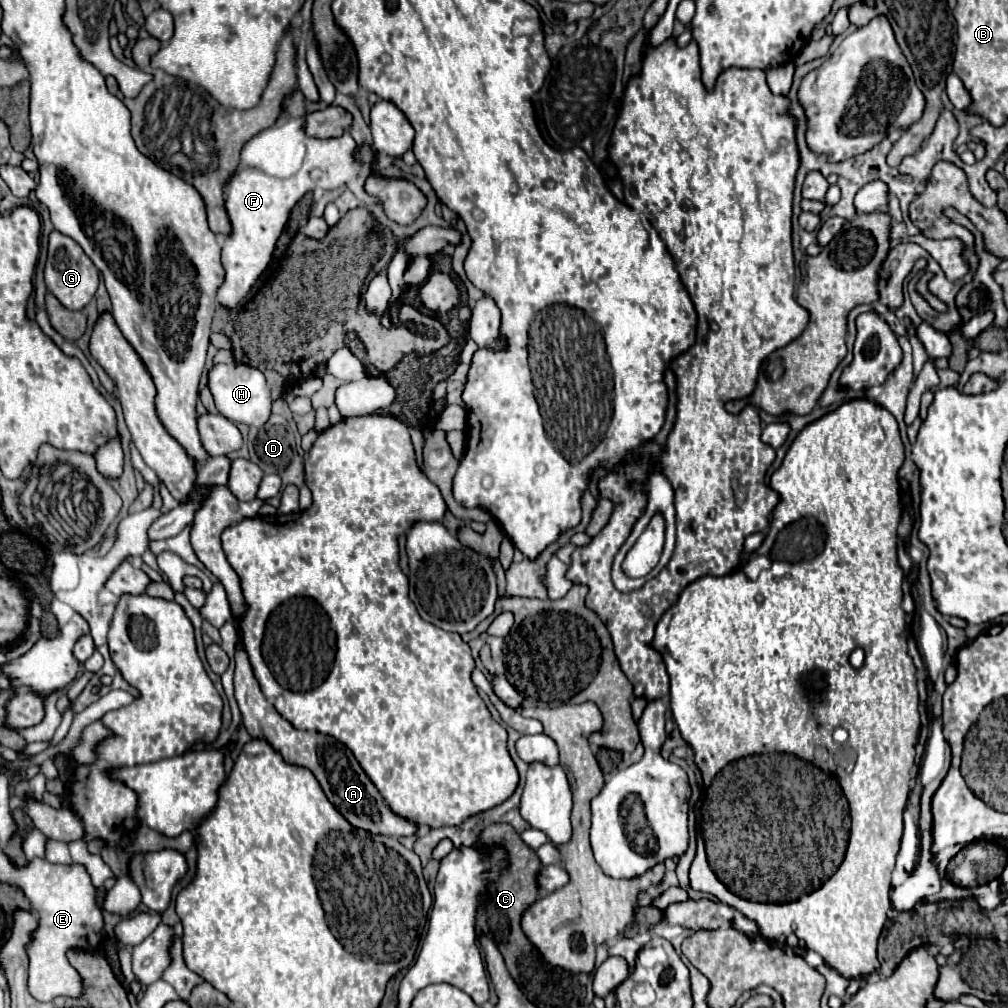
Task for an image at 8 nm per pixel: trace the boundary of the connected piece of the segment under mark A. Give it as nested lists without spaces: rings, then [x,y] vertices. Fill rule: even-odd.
[[[238,639],[236,643],[236,673],[234,673],[234,687],[236,687],[236,701],[240,705],[240,713],[242,713],[242,723],[248,729],[248,733],[252,737],[264,737],[274,749],[278,749],[284,759],[288,763],[296,763],[302,767],[308,767],[316,779],[320,781],[326,797],[330,799],[330,803],[358,829],[370,831],[374,835],[392,835],[392,837],[402,837],[402,835],[414,835],[416,825],[404,817],[398,817],[396,813],[390,811],[390,807],[384,803],[382,795],[378,793],[378,789],[374,787],[374,783],[366,777],[366,773],[362,771],[362,767],[358,765],[358,761],[354,759],[352,751],[336,741],[330,735],[324,733],[316,733],[316,731],[298,731],[292,727],[290,721],[286,721],[270,701],[266,701],[258,679],[252,671],[248,653],[242,645],[242,641]]]

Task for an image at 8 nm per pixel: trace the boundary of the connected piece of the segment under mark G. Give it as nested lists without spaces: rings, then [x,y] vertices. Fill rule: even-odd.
[[[56,229],[50,233],[48,261],[46,261],[44,277],[46,277],[48,291],[54,293],[66,309],[84,309],[88,305],[88,301],[94,297],[98,283],[100,283],[100,273],[98,273],[96,265],[92,263],[92,259],[84,253],[84,249],[74,239],[70,239],[68,235],[62,235]]]

